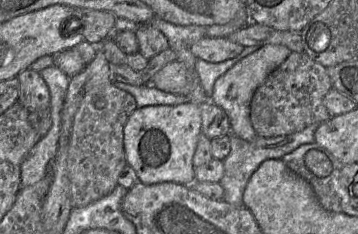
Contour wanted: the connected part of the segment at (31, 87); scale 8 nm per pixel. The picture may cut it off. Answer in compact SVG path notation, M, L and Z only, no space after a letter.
M26 69L16 78L20 89L18 103L30 113L50 108L49 88L39 72Z

